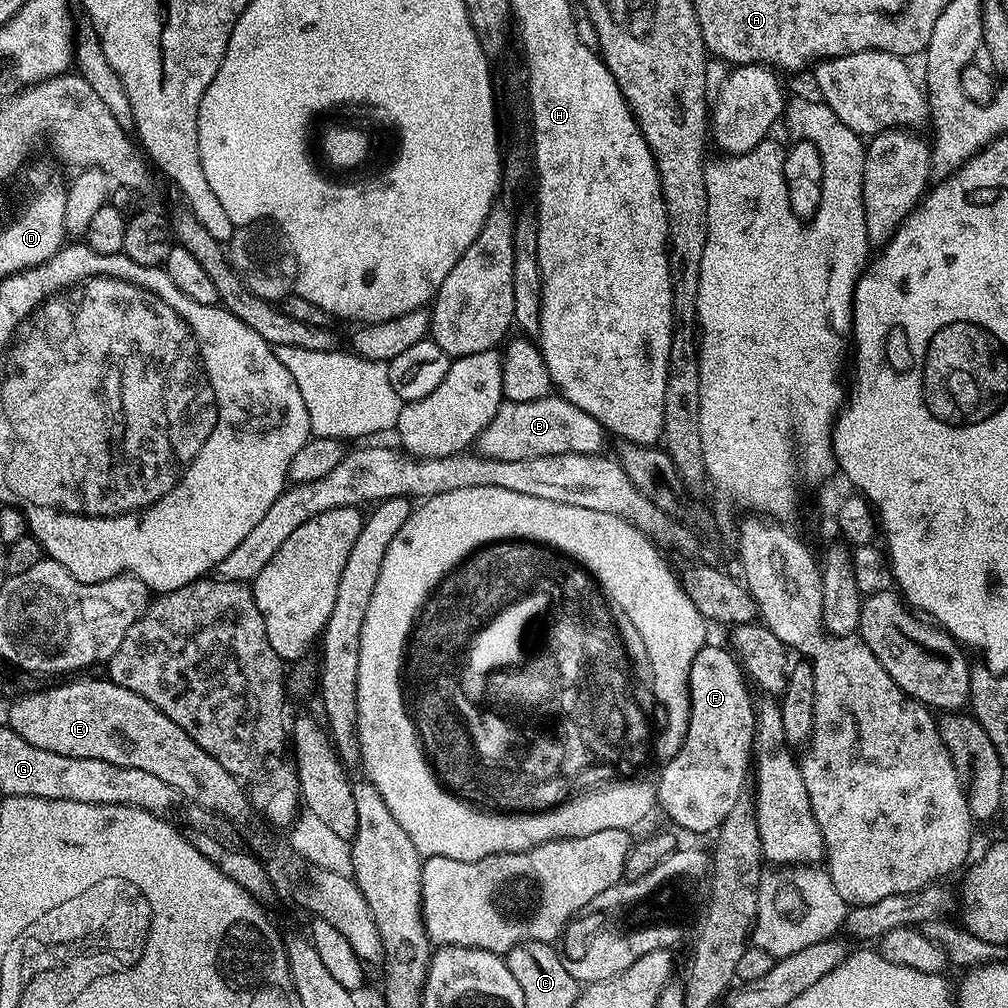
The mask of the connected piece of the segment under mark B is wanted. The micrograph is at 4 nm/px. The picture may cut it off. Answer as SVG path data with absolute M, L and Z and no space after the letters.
M549 394L534 402L505 400L498 414L482 430L478 441L479 455L502 462L522 462L522 458L542 458L546 454L603 453L606 431L586 410L578 410L563 396Z

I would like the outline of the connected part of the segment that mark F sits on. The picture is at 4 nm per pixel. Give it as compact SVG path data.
M712 642L705 643L690 666L688 693L690 694L690 722L686 738L676 756L665 759L660 781L655 781L656 803L659 811L664 811L676 828L685 828L701 834L715 833L726 814L732 809L739 794L745 789L744 778L749 777L750 761L754 756L756 742L756 709L754 696L748 693L749 681L746 679L740 661L727 647L719 648Z

